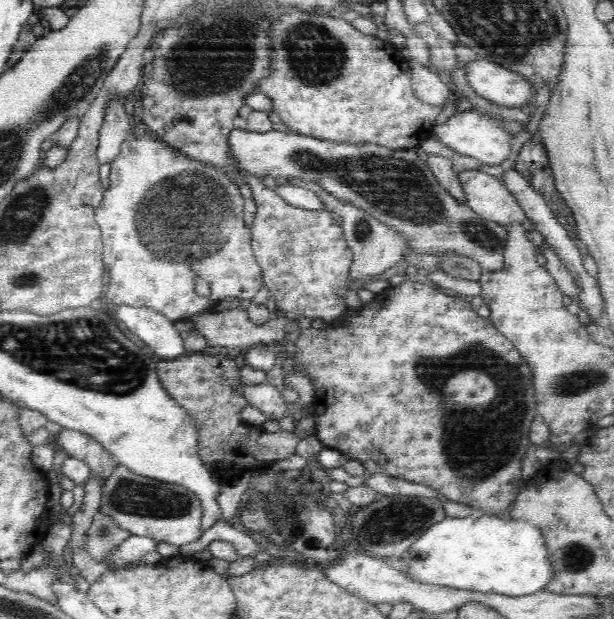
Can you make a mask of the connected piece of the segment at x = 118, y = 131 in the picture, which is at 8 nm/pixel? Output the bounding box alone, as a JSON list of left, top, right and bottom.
[95,97,135,164]

